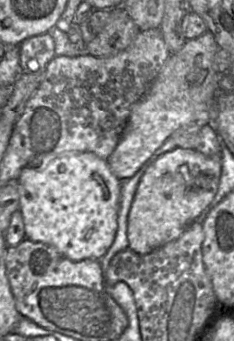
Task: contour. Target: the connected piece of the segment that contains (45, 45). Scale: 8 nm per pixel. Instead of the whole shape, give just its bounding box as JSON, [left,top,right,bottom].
[18,32,55,73]

